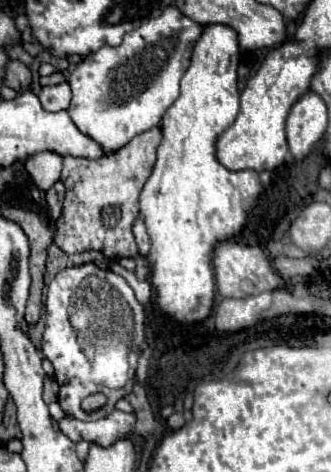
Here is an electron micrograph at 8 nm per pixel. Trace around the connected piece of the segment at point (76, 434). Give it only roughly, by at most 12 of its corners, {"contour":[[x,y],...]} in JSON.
{"contour":[[114,410],[98,422],[66,416],[60,430],[72,442],[102,448],[130,436],[134,414]]}

